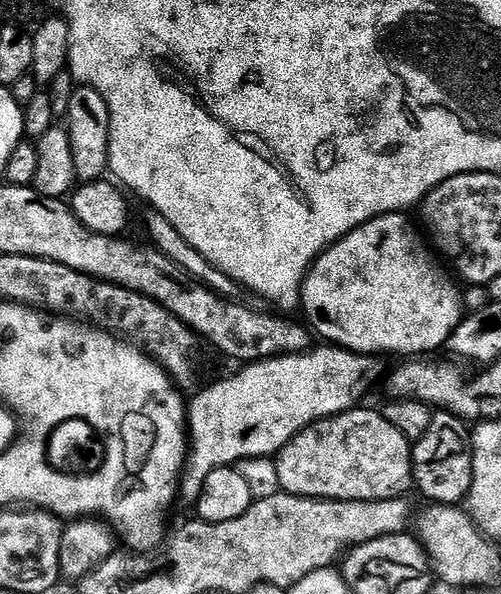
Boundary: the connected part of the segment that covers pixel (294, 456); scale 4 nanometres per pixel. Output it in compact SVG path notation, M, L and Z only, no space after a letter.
M360 408L345 410L332 418L320 418L311 422L302 432L294 435L280 449L275 459L278 468L278 480L281 491L285 494L297 494L303 498L329 498L335 502L350 500L382 500L399 498L413 489L412 480L413 443L393 428L390 420L384 418L379 409L360 411Z

